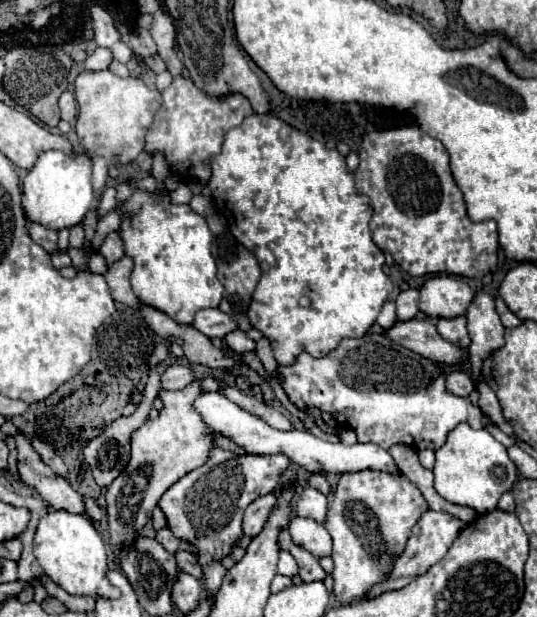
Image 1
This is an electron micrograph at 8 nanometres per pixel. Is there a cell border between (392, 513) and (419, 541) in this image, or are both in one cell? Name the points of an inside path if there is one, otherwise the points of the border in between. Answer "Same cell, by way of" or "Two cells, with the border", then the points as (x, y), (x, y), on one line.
Two cells, with the border (381, 580), (391, 572), (395, 559), (402, 554), (403, 549), (406, 547), (406, 542), (411, 536), (412, 528), (418, 523), (424, 512), (429, 509)

